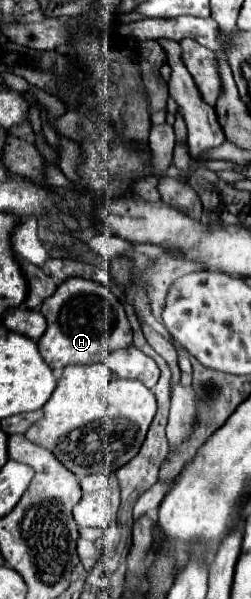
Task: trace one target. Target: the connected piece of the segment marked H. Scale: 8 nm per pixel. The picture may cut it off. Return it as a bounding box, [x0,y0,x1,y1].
[37,277,133,369]

